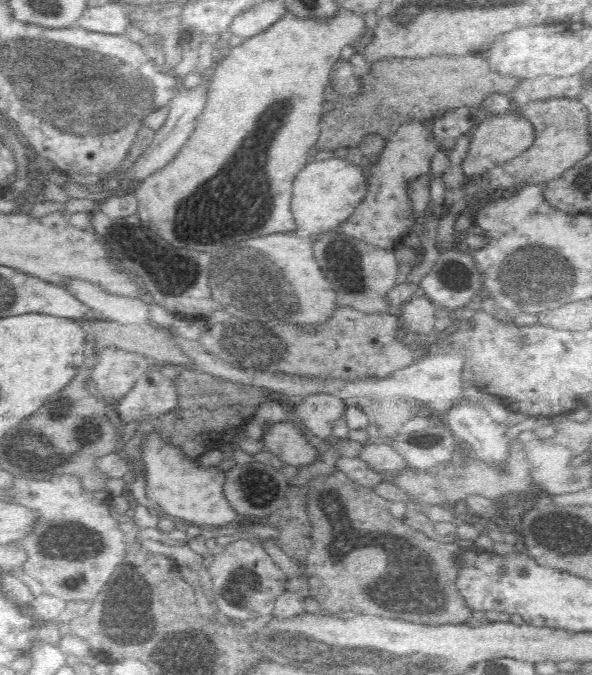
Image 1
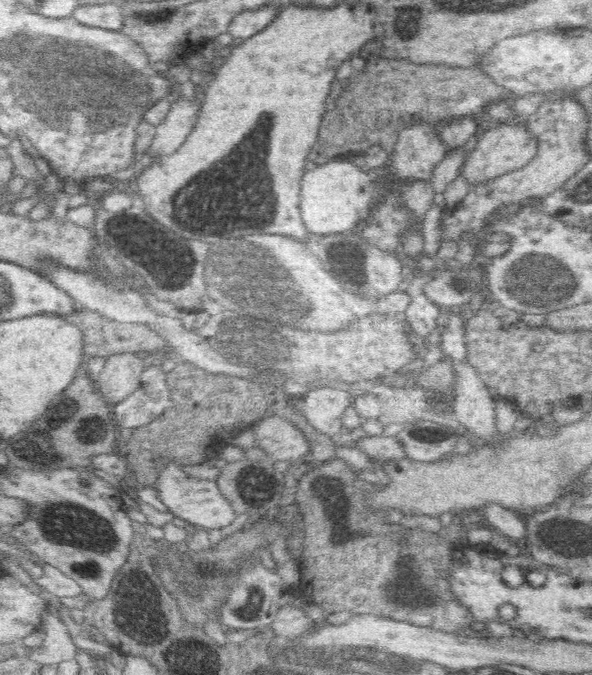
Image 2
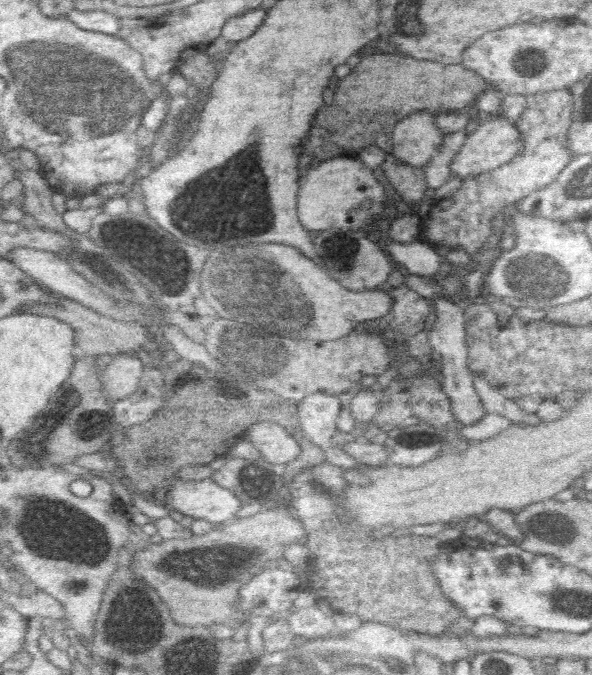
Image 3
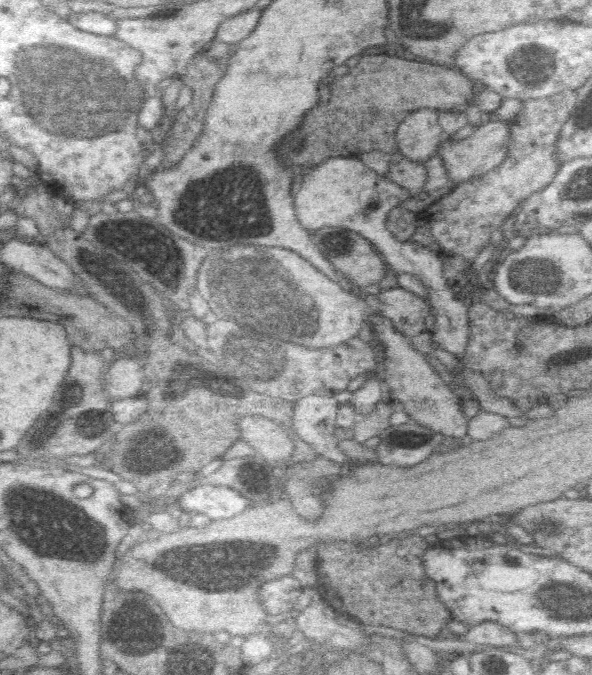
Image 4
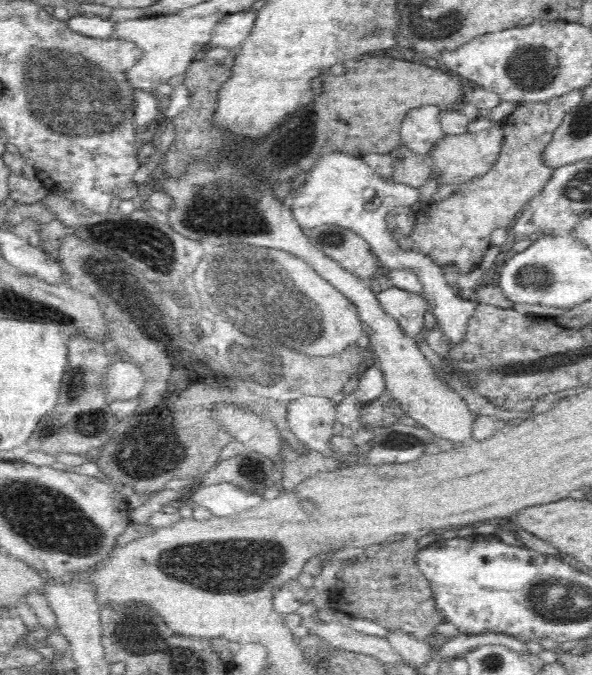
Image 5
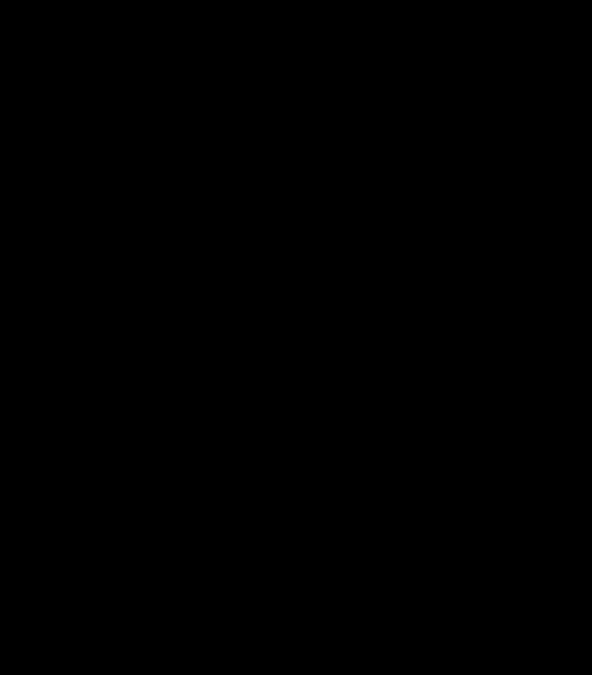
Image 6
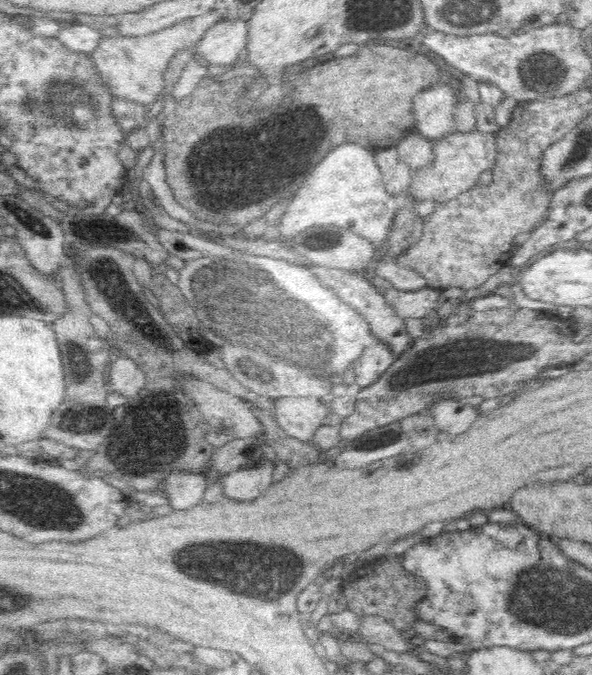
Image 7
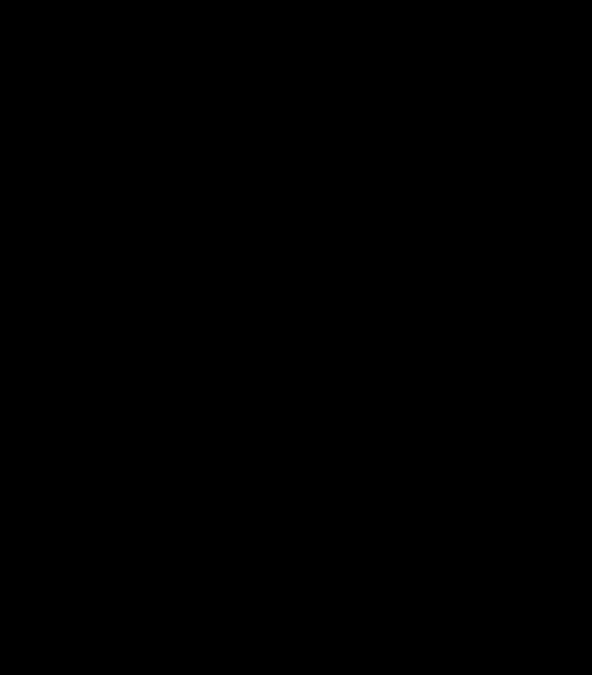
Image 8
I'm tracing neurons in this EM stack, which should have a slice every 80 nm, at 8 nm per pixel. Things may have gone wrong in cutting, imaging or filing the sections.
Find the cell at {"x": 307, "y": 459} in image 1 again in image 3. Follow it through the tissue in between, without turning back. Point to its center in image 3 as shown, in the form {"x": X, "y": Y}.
{"x": 276, "y": 444}

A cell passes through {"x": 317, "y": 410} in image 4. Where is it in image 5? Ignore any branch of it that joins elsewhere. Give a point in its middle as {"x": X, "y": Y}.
{"x": 312, "y": 420}

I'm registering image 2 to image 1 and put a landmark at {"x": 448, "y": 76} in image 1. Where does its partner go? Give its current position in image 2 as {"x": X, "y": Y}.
{"x": 453, "y": 83}

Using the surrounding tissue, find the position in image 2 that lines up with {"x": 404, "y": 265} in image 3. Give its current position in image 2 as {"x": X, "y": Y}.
{"x": 410, "y": 271}

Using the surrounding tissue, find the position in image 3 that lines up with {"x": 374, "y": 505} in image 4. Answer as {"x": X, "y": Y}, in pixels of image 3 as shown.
{"x": 374, "y": 505}

